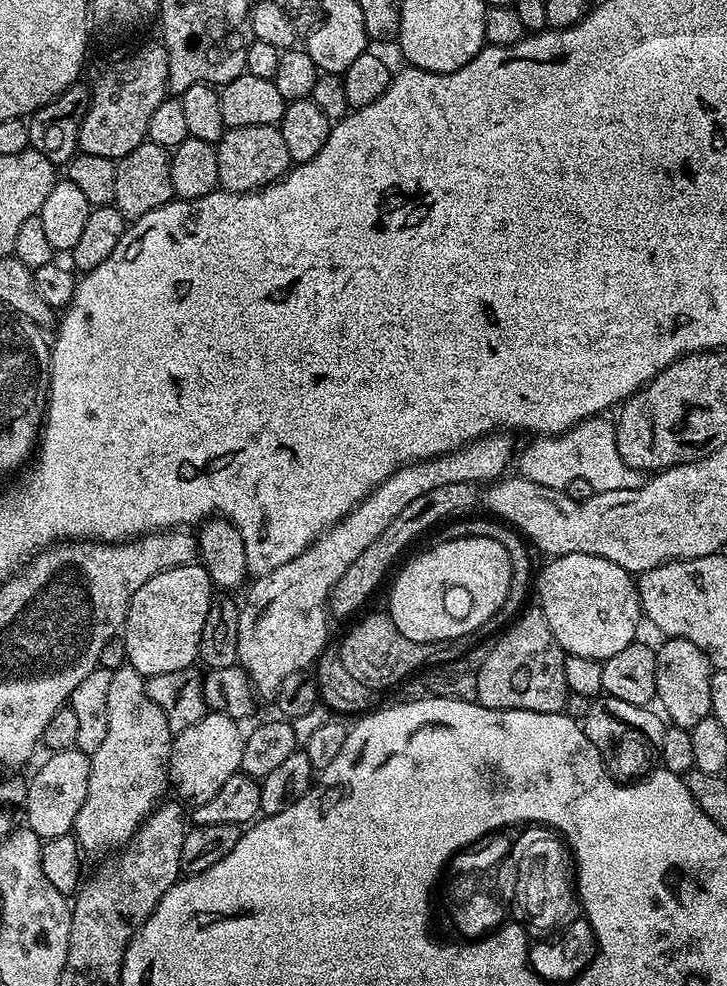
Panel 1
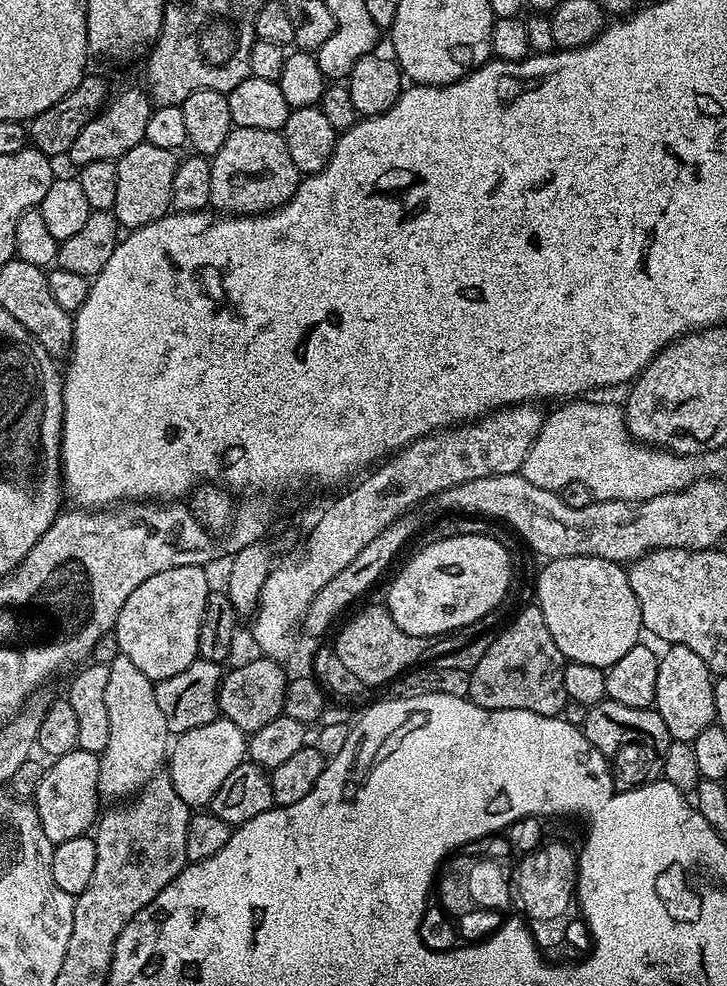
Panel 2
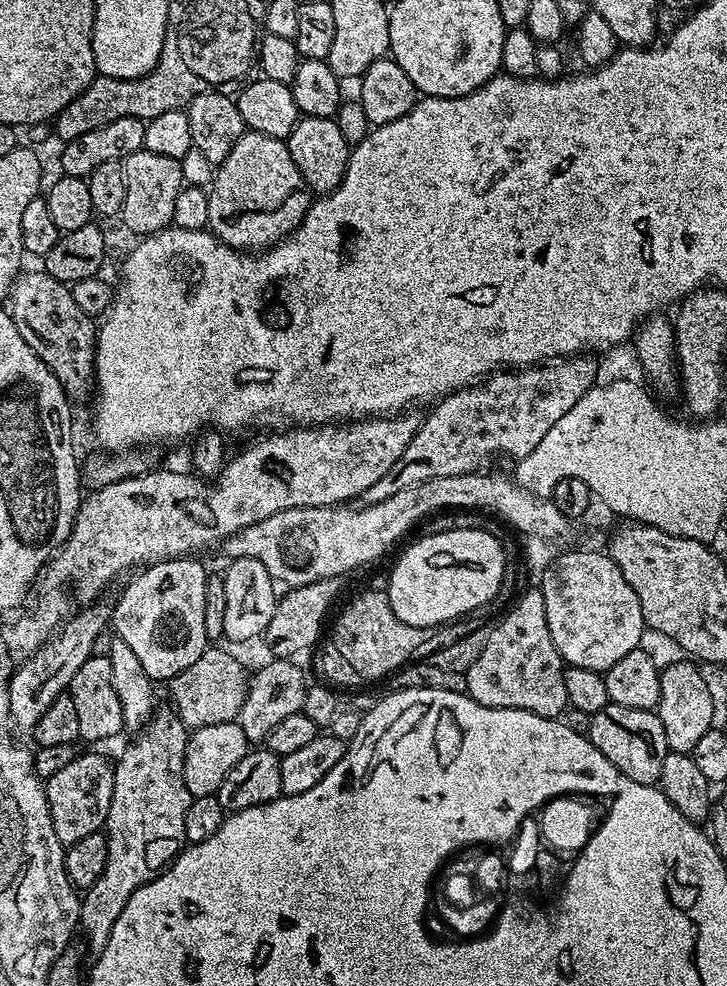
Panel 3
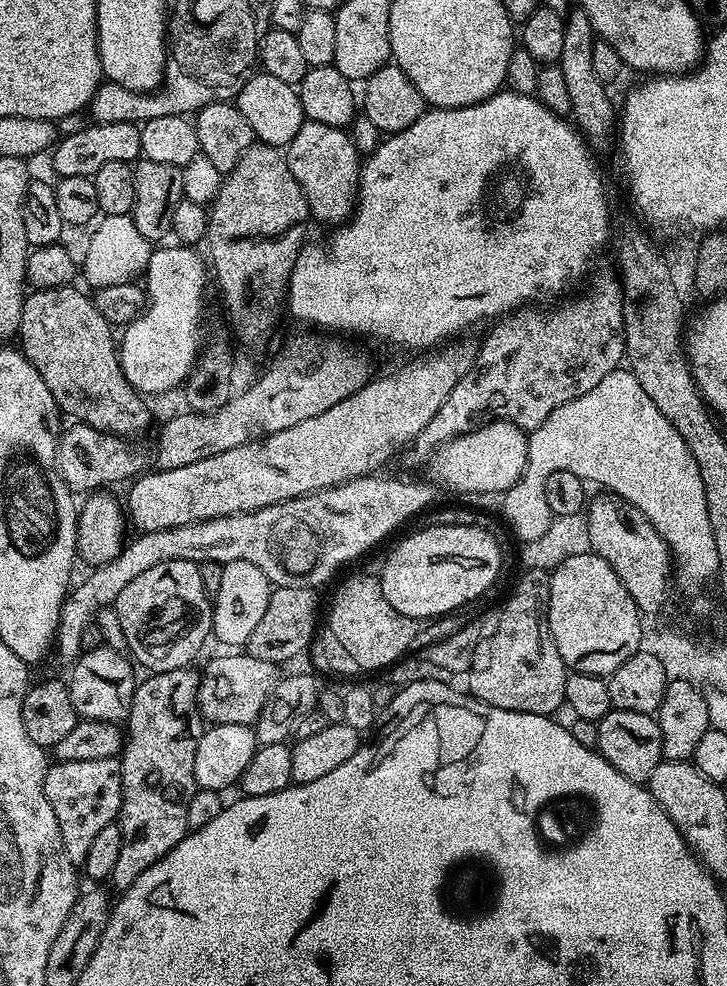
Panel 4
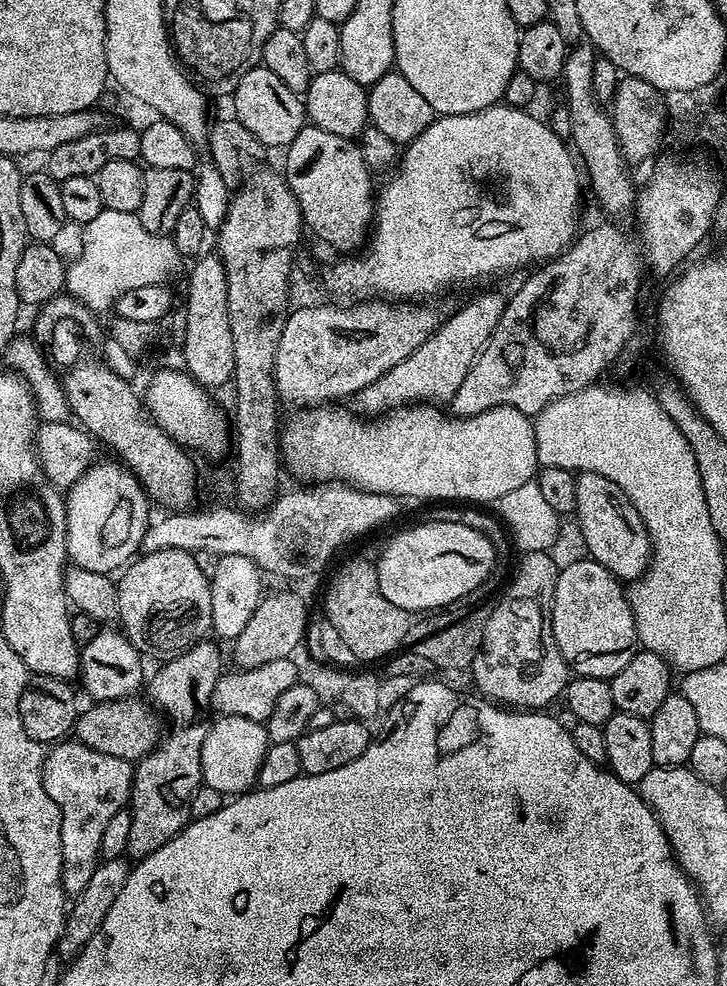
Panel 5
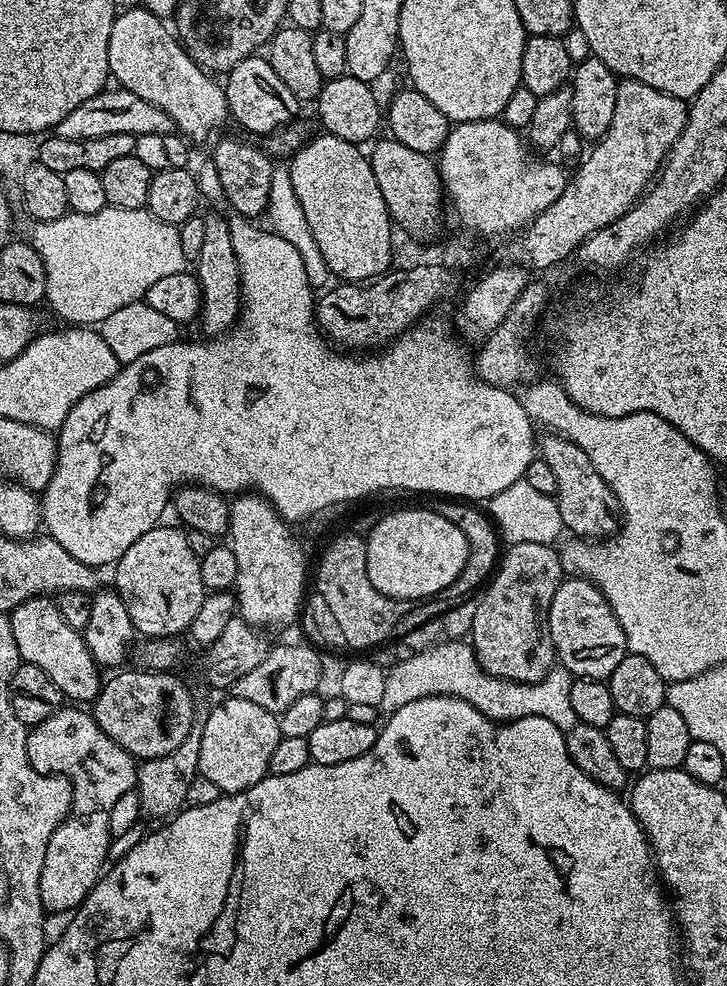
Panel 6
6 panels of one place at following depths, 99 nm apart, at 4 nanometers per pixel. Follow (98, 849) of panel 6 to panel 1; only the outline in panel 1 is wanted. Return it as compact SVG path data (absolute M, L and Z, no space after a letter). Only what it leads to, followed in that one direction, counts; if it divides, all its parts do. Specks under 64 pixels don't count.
M73 746L60 752L52 752L49 760L28 780L28 797L22 809L28 815L27 827L38 834L41 841L53 840L59 836L69 835L76 827L78 812L86 802L86 790L90 786L89 753Z

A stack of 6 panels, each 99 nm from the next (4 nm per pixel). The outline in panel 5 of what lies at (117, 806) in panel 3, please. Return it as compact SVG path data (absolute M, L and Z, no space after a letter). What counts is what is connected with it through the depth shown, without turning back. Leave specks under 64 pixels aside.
M208 643L195 644L174 659L163 661L160 669L153 676L151 673L147 681L147 699L162 713L166 731L155 748L141 757L132 774L132 817L127 855L133 861L154 854L158 846L166 846L170 838L182 831L192 815L190 798L194 798L194 790L200 788L204 779L202 742L206 742L214 686L222 671L220 652Z

